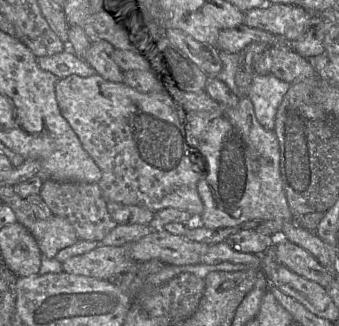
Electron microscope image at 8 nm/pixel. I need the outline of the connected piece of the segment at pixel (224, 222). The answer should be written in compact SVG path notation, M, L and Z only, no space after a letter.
M240 96L234 107L220 105L211 111L186 112L184 138L190 147L196 148L205 158L206 170L197 182L197 192L203 203L199 217L202 227L208 229L253 228L260 221L283 221L281 232L292 232L293 214L287 203L280 174L280 148L274 130L265 129L257 120L250 98Z

